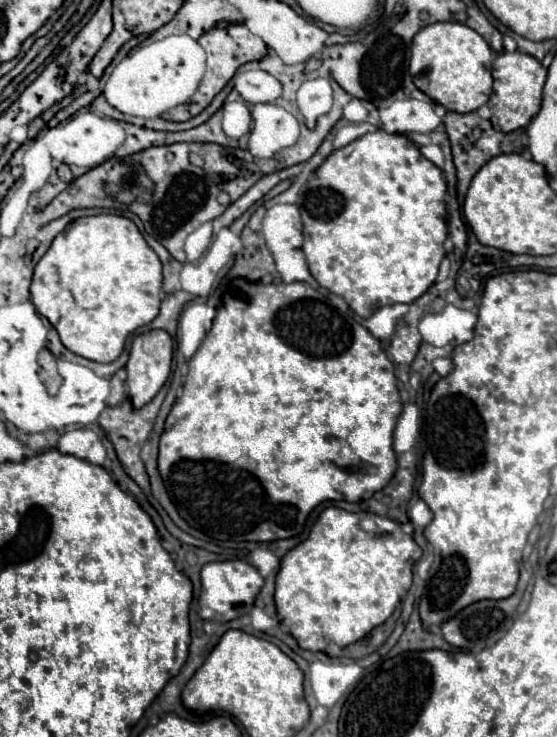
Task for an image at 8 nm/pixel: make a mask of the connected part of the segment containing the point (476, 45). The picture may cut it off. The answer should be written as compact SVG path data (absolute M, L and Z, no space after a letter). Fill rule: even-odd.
M435 22L421 28L413 38L409 72L421 92L451 112L473 112L491 96L491 48L475 30L459 22Z

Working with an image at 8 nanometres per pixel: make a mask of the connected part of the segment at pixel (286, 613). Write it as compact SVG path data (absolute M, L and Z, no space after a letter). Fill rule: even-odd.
M325 508L309 532L309 538L289 550L281 560L275 586L275 606L283 624L303 650L325 652L329 644L349 646L363 640L375 626L383 624L395 610L401 596L413 580L413 564L421 558L417 542L401 530L401 526L385 516L371 512L347 512L341 508Z

